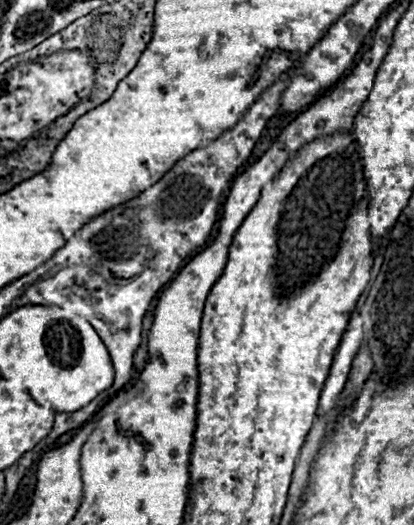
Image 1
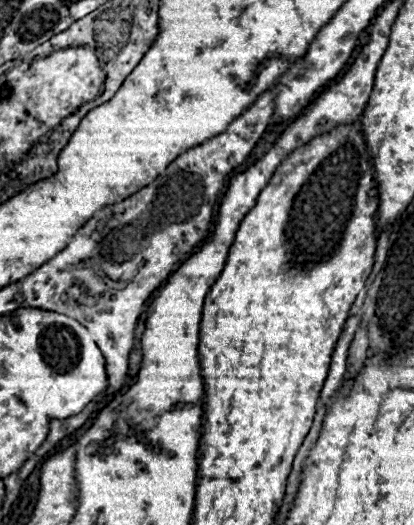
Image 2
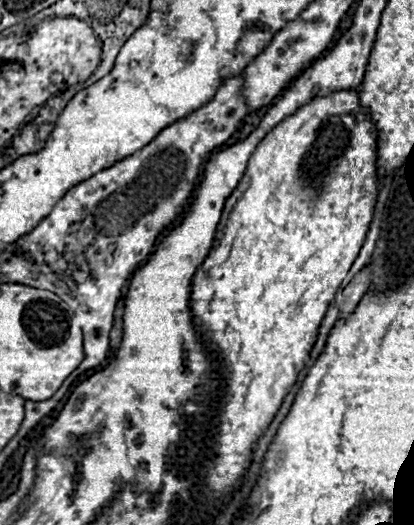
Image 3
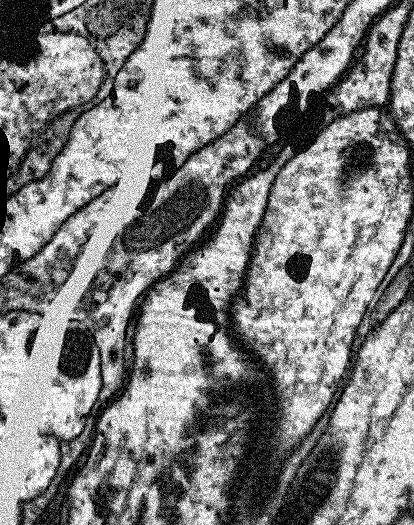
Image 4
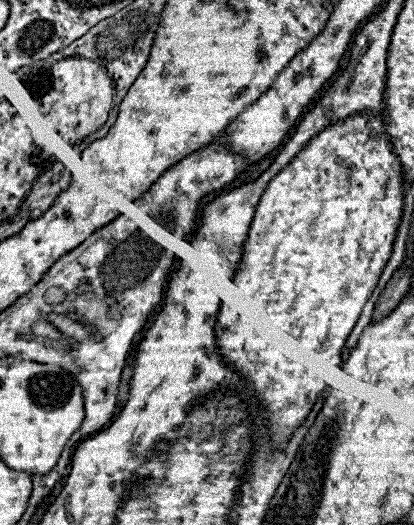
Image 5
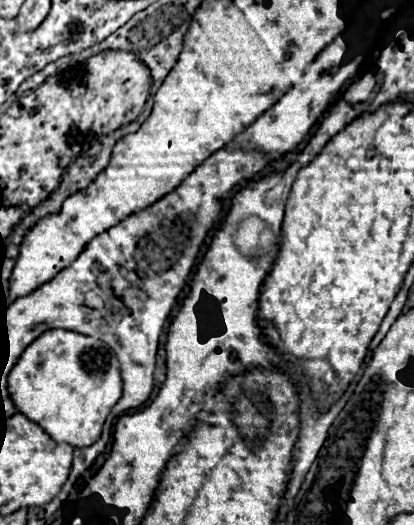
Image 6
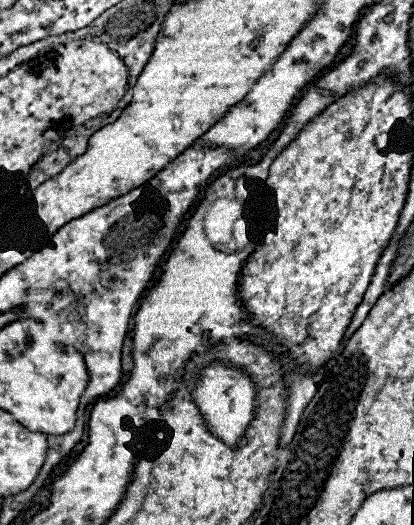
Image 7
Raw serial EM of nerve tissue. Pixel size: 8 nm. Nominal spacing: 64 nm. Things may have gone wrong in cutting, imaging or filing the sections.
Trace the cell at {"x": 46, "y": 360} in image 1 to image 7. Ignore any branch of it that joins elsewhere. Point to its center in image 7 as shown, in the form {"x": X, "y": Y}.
{"x": 35, "y": 376}

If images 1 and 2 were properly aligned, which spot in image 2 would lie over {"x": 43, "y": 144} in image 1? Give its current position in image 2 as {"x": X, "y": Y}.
{"x": 46, "y": 146}

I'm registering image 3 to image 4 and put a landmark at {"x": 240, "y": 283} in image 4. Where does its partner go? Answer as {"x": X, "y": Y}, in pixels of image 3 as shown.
{"x": 209, "y": 255}

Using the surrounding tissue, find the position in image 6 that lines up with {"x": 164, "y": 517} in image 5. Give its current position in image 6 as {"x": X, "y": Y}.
{"x": 210, "y": 502}

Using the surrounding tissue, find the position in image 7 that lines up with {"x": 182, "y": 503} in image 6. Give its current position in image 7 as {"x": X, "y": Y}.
{"x": 161, "y": 494}

